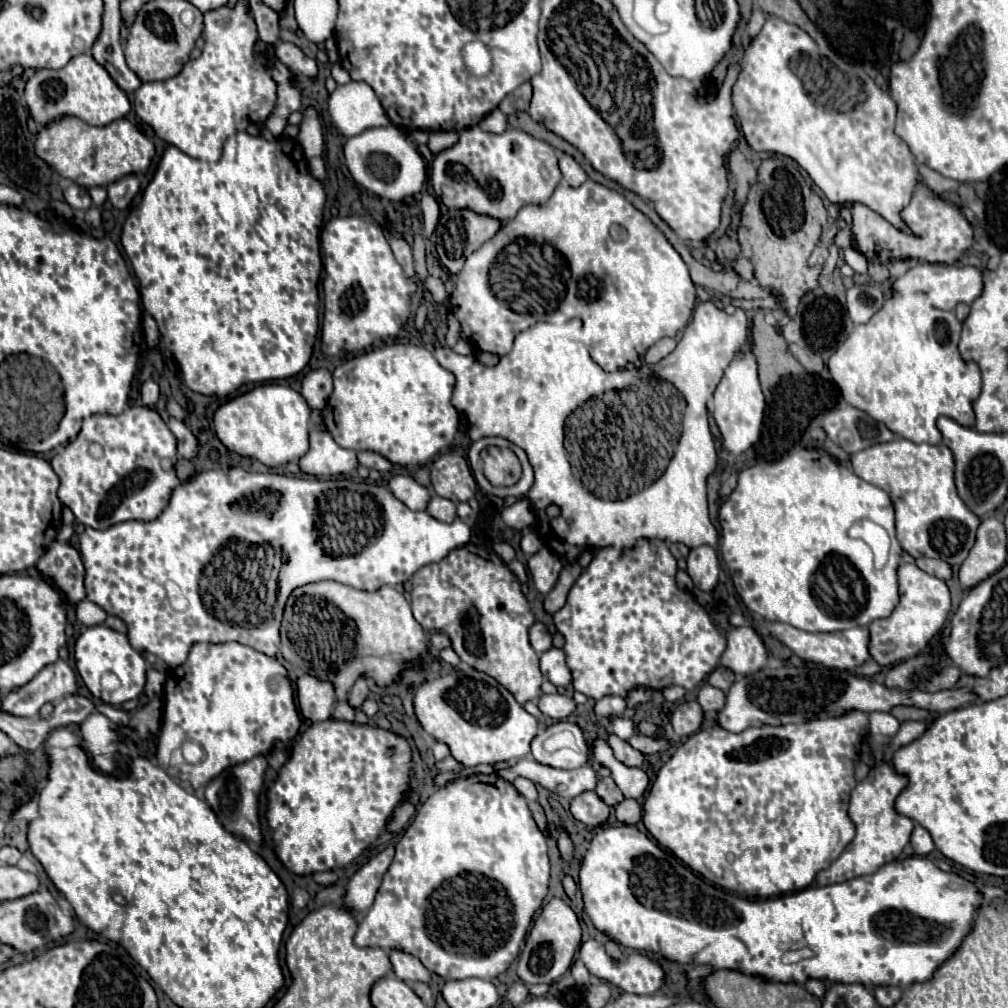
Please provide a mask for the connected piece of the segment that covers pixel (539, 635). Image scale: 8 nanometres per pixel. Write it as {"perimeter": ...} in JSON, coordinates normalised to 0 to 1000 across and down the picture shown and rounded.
{"perimeter":[[[537,617],[529,619],[529,623],[525,627],[525,635],[527,635],[527,641],[531,643],[533,649],[537,649],[537,647],[541,647],[541,645],[547,643],[547,629],[541,623],[541,619],[537,619]]]}

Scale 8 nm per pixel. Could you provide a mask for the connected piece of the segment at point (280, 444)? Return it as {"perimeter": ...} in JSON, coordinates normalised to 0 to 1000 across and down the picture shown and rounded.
{"perimeter":[[[259,381],[219,401],[211,411],[211,421],[215,435],[221,442],[225,442],[225,446],[237,452],[255,454],[271,464],[297,456],[307,446],[307,411],[307,401],[291,385],[279,381]]]}

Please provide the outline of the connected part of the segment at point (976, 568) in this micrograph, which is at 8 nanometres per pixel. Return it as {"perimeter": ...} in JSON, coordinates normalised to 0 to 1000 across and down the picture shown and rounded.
{"perimeter":[[[987,512],[975,514],[969,524],[969,534],[961,554],[951,563],[951,577],[955,583],[965,583],[979,571],[987,569],[999,558],[997,524]]]}

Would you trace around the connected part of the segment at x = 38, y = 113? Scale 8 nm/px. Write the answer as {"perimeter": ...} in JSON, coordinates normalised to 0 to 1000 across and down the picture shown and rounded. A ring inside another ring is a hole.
{"perimeter":[[[90,54],[72,56],[61,69],[37,69],[27,79],[23,97],[27,113],[39,125],[47,125],[51,119],[59,119],[63,115],[76,115],[90,125],[106,125],[130,109],[126,93],[110,79],[106,69]]]}

